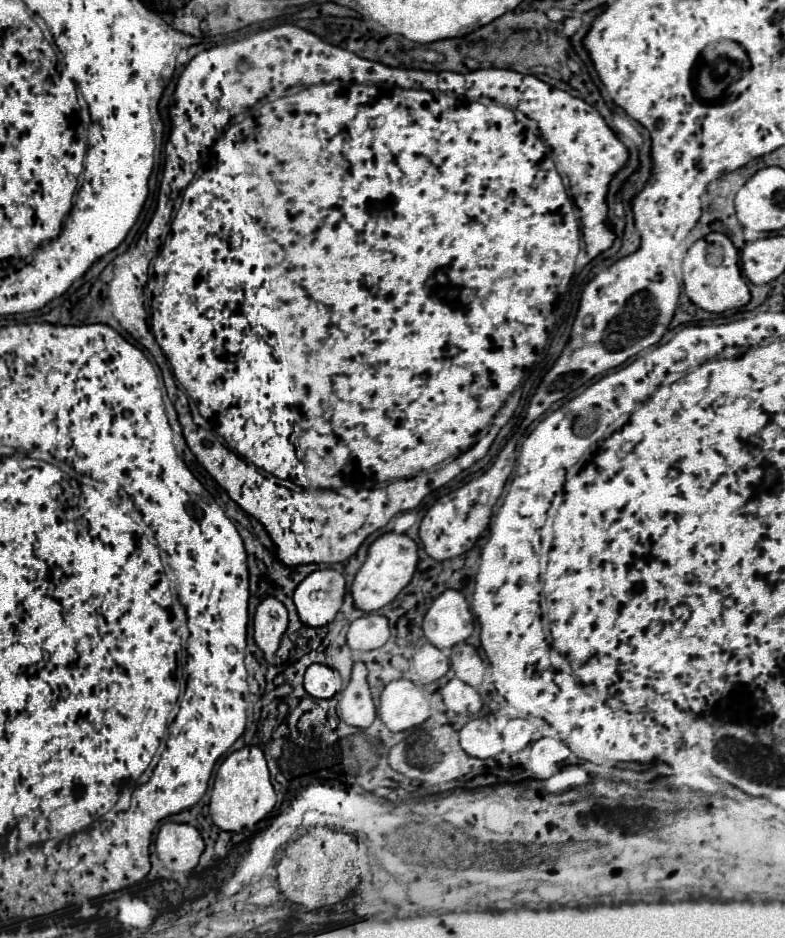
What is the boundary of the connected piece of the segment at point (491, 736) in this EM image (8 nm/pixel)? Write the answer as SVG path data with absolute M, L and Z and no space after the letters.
M495 716L469 720L461 732L461 748L475 758L491 758L503 750L501 734L495 728Z

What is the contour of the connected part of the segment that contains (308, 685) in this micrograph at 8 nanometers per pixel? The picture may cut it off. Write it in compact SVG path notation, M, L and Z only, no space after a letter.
M311 664L305 672L305 690L313 698L333 698L341 690L341 676L325 664Z

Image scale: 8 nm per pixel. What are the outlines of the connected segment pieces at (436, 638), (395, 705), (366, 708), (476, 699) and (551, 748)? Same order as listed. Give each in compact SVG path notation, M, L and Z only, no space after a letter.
M445 590L423 618L425 638L437 648L465 642L473 632L473 614L459 590Z
M393 680L381 692L379 716L391 732L419 726L429 718L427 696L411 680Z
M359 662L353 666L353 676L349 686L341 692L341 700L337 706L337 714L343 722L357 728L367 728L375 720L375 704L367 686L367 668Z
M457 678L449 680L441 688L441 696L443 696L445 706L457 714L475 714L483 706L479 692L473 686L465 684L463 680L457 680Z
M541 738L539 742L533 742L529 746L529 760L527 770L533 774L533 778L549 778L553 770L561 768L563 762L569 758L571 750L563 746L559 740L553 738Z

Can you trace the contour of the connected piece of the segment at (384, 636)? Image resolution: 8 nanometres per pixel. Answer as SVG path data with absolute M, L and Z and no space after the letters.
M369 614L351 622L347 632L347 646L351 650L375 650L389 640L389 624L385 616Z

